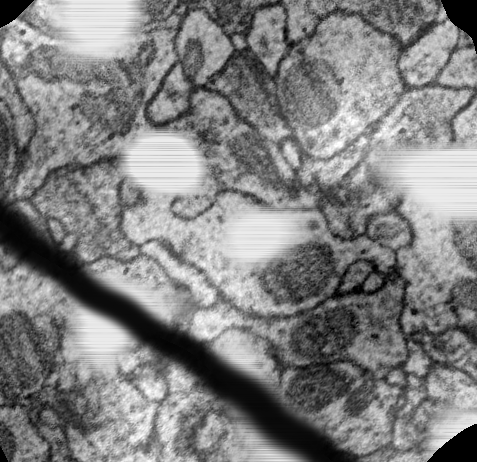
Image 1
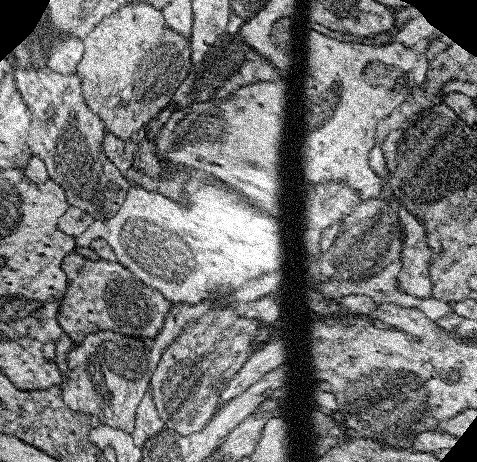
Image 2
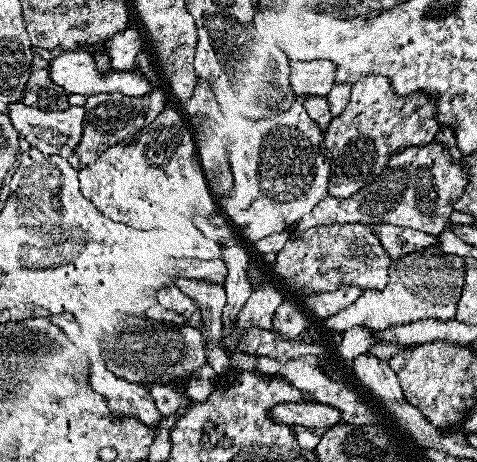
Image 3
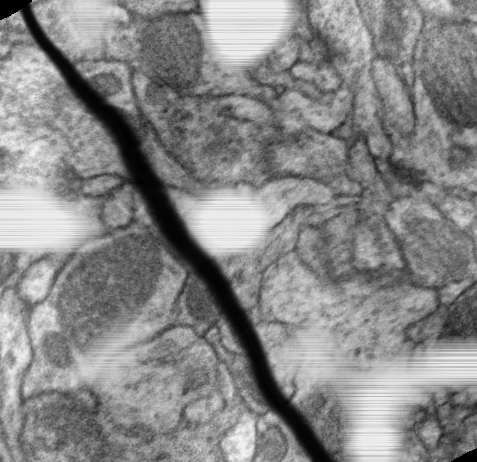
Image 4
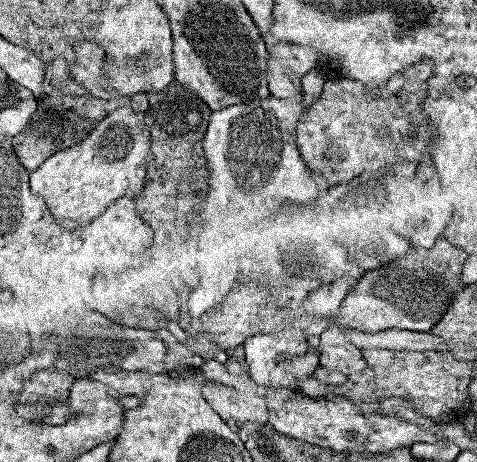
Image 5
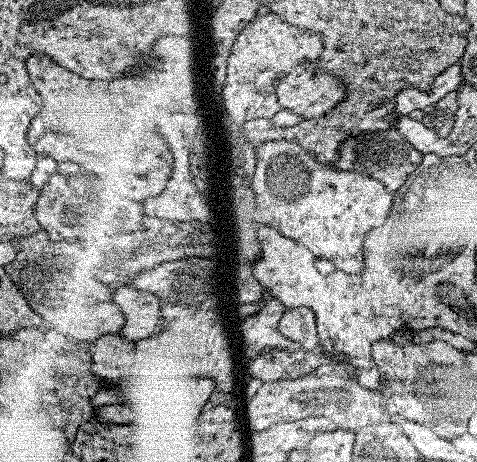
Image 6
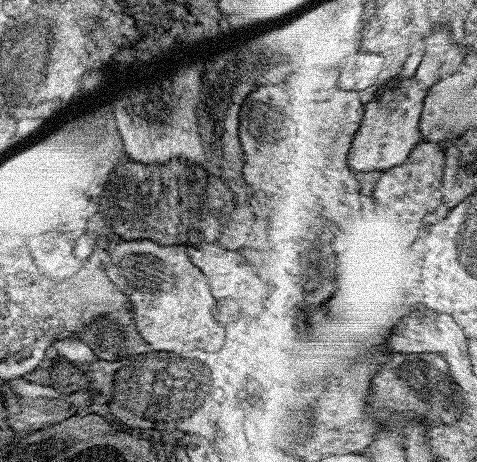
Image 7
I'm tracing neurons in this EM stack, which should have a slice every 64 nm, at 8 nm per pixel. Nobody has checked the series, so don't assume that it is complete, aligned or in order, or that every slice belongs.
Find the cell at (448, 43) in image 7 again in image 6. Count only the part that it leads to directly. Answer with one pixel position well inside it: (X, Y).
(119, 415)

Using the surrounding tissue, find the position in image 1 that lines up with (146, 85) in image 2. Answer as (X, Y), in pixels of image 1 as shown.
(317, 105)

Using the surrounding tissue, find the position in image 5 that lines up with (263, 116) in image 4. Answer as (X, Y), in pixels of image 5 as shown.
(299, 308)

